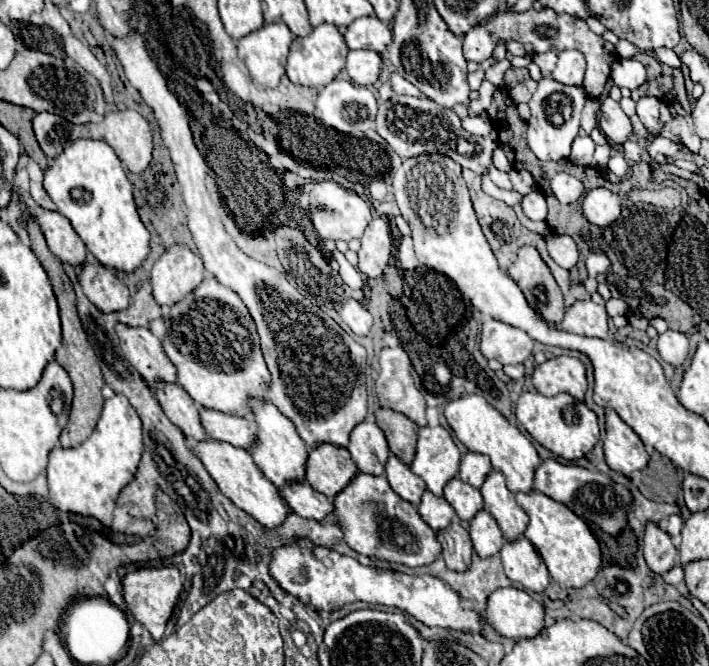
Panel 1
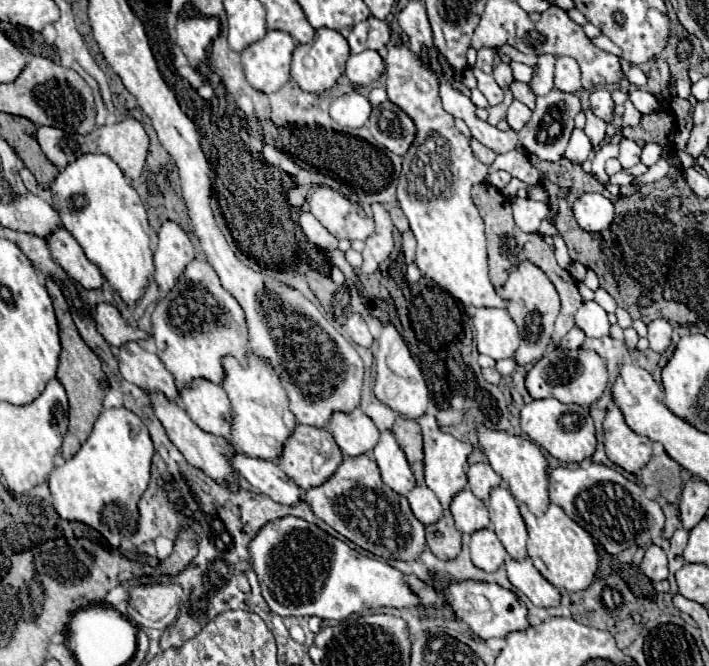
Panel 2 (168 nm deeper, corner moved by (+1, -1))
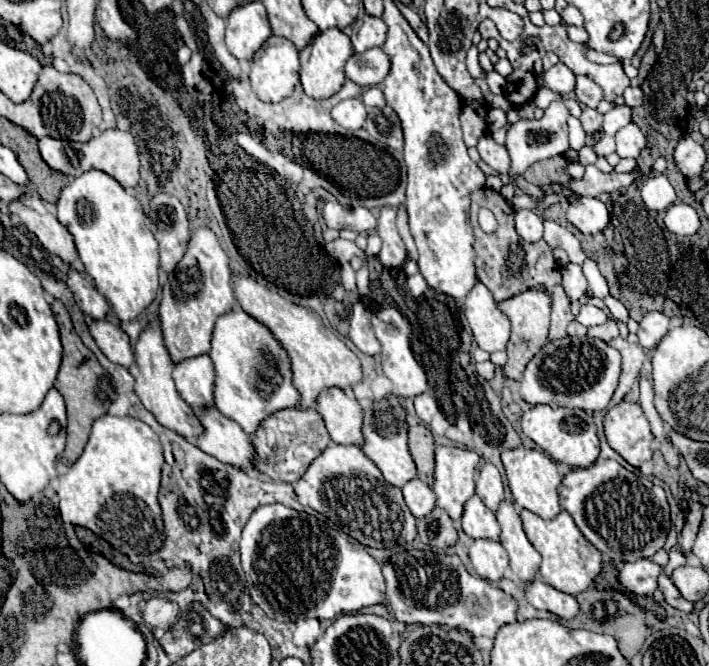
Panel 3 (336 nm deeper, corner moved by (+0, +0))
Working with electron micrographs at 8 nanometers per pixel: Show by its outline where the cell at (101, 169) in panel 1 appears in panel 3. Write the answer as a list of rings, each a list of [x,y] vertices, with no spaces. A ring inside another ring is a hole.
[[[92,169],[74,177],[70,185],[62,189],[56,207],[58,221],[72,233],[86,273],[94,279],[98,291],[108,299],[112,311],[120,321],[138,317],[158,293],[158,243],[144,223],[142,203],[134,195],[126,193],[126,189],[120,187],[120,183],[116,183],[116,179],[112,179],[108,173]]]

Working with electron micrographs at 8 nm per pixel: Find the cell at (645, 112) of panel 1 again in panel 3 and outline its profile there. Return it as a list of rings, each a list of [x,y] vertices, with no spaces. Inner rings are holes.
[[[628,87],[624,91],[624,95],[626,95],[626,105],[628,107],[640,107],[640,105],[644,105],[644,93],[642,93],[640,87]]]

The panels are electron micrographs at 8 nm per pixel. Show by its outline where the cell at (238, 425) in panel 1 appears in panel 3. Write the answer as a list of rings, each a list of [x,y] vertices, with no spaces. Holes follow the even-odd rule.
[[[208,355],[184,359],[174,367],[174,383],[180,397],[192,407],[214,407],[212,391],[216,383],[216,371]]]

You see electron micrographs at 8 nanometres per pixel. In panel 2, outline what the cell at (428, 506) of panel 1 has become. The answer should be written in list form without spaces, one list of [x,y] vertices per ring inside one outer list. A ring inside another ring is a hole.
[[[415,486],[407,494],[407,500],[411,504],[415,518],[419,522],[423,522],[425,526],[435,524],[435,520],[439,520],[439,516],[443,516],[443,508],[441,508],[437,496],[427,486]]]

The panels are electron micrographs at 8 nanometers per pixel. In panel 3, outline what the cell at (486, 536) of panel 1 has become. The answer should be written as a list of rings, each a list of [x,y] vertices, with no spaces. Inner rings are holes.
[[[476,539],[470,545],[470,561],[474,565],[474,571],[492,583],[502,579],[504,571],[508,569],[508,553],[500,541],[492,539]]]

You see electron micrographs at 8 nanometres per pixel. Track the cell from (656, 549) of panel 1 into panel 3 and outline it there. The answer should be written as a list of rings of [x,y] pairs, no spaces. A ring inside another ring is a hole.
[[[638,559],[634,563],[624,563],[624,567],[620,569],[620,585],[630,591],[630,593],[636,593],[636,595],[652,595],[658,587],[656,579],[660,577],[662,573],[662,567],[658,563],[654,563],[652,559]]]

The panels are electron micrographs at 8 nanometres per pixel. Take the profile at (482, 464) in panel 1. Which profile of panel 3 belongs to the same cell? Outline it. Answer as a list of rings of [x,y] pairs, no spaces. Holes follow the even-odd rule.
[[[486,463],[486,465],[482,465],[478,469],[478,475],[476,475],[476,495],[492,511],[496,511],[498,503],[504,499],[502,477],[500,477],[500,471],[492,463]]]

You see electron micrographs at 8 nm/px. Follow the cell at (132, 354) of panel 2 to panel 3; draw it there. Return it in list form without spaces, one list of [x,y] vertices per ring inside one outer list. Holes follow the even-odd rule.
[[[108,319],[104,321],[92,321],[90,323],[90,333],[100,347],[100,351],[116,365],[122,365],[130,369],[130,365],[136,363],[136,355],[132,351],[128,335]]]

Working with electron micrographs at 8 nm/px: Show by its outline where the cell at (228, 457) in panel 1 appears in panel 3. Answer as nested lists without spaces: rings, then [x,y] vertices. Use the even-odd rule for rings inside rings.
[[[152,321],[146,327],[146,331],[140,335],[134,351],[136,351],[136,361],[138,361],[138,367],[140,367],[140,375],[136,377],[136,395],[140,397],[142,405],[156,417],[156,421],[160,425],[164,425],[166,429],[178,433],[186,441],[194,443],[204,433],[204,427],[196,419],[194,411],[184,403],[184,399],[178,395],[178,391],[174,387],[174,381],[172,381],[174,363],[172,363],[166,347],[162,343],[162,333],[160,333],[158,321]]]

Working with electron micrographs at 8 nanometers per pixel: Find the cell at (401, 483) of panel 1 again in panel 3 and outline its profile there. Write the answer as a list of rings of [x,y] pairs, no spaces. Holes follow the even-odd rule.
[[[394,397],[378,401],[374,411],[364,413],[364,439],[366,441],[362,445],[362,451],[376,463],[384,479],[394,487],[404,487],[404,483],[416,477],[416,465],[408,453],[406,433],[408,433],[406,411],[400,407],[400,401]]]

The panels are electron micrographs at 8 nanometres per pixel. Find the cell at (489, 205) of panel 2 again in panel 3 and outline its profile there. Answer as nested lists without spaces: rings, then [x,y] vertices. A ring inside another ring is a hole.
[[[478,189],[472,193],[472,209],[470,209],[470,219],[476,235],[476,269],[478,269],[478,279],[492,291],[496,303],[532,289],[532,287],[544,287],[552,293],[552,325],[550,325],[550,341],[566,337],[566,327],[570,321],[574,321],[574,315],[570,311],[570,299],[562,289],[562,273],[560,265],[552,257],[550,245],[540,239],[538,243],[524,243],[516,235],[514,229],[514,207],[496,191],[492,189]],[[486,207],[490,209],[496,219],[498,219],[498,229],[494,233],[484,233],[478,225],[478,211]]]

